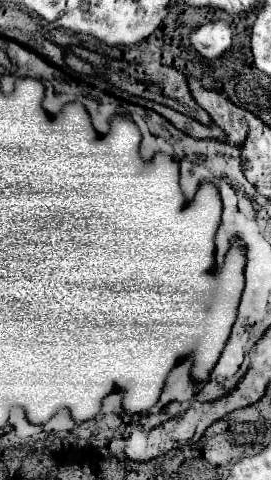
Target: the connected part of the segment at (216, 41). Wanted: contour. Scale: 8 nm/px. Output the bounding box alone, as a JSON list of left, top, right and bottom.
[191,20,233,58]

